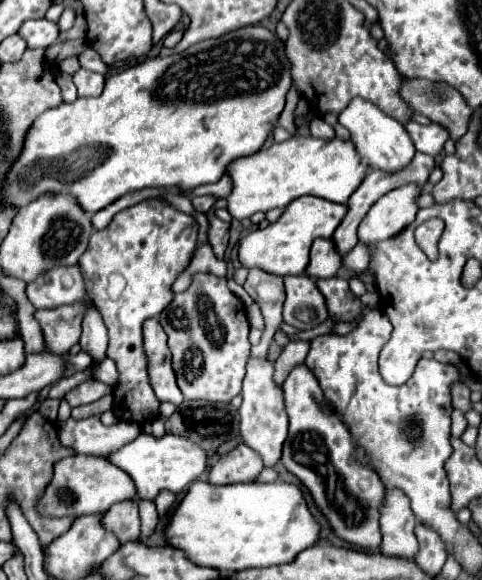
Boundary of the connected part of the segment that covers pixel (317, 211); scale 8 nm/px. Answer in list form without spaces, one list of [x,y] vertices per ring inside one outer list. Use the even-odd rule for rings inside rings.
[[[300,196],[292,200],[284,214],[264,230],[254,230],[240,242],[240,262],[246,268],[262,268],[278,276],[298,276],[308,266],[310,246],[316,238],[332,238],[336,226],[348,212],[346,204],[328,202],[316,196]]]

